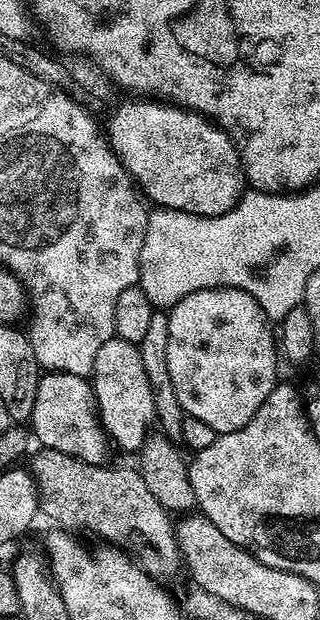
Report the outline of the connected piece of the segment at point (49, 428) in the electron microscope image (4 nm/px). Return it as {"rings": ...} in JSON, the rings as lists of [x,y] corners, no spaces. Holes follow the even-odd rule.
{"rings":[[[46,372],[41,375],[40,385],[36,388],[33,426],[33,437],[38,437],[47,450],[71,454],[81,462],[93,466],[101,466],[107,461],[106,431],[102,429],[95,403],[88,393],[87,383],[80,376],[61,372]],[[65,390],[67,394],[62,394]]]}

